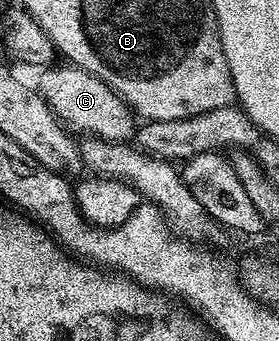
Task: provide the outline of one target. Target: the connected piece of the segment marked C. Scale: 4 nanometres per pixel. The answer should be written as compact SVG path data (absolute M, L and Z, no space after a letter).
M70 63L52 64L39 77L37 92L68 130L83 133L101 141L130 142L137 128L134 111L101 79Z

